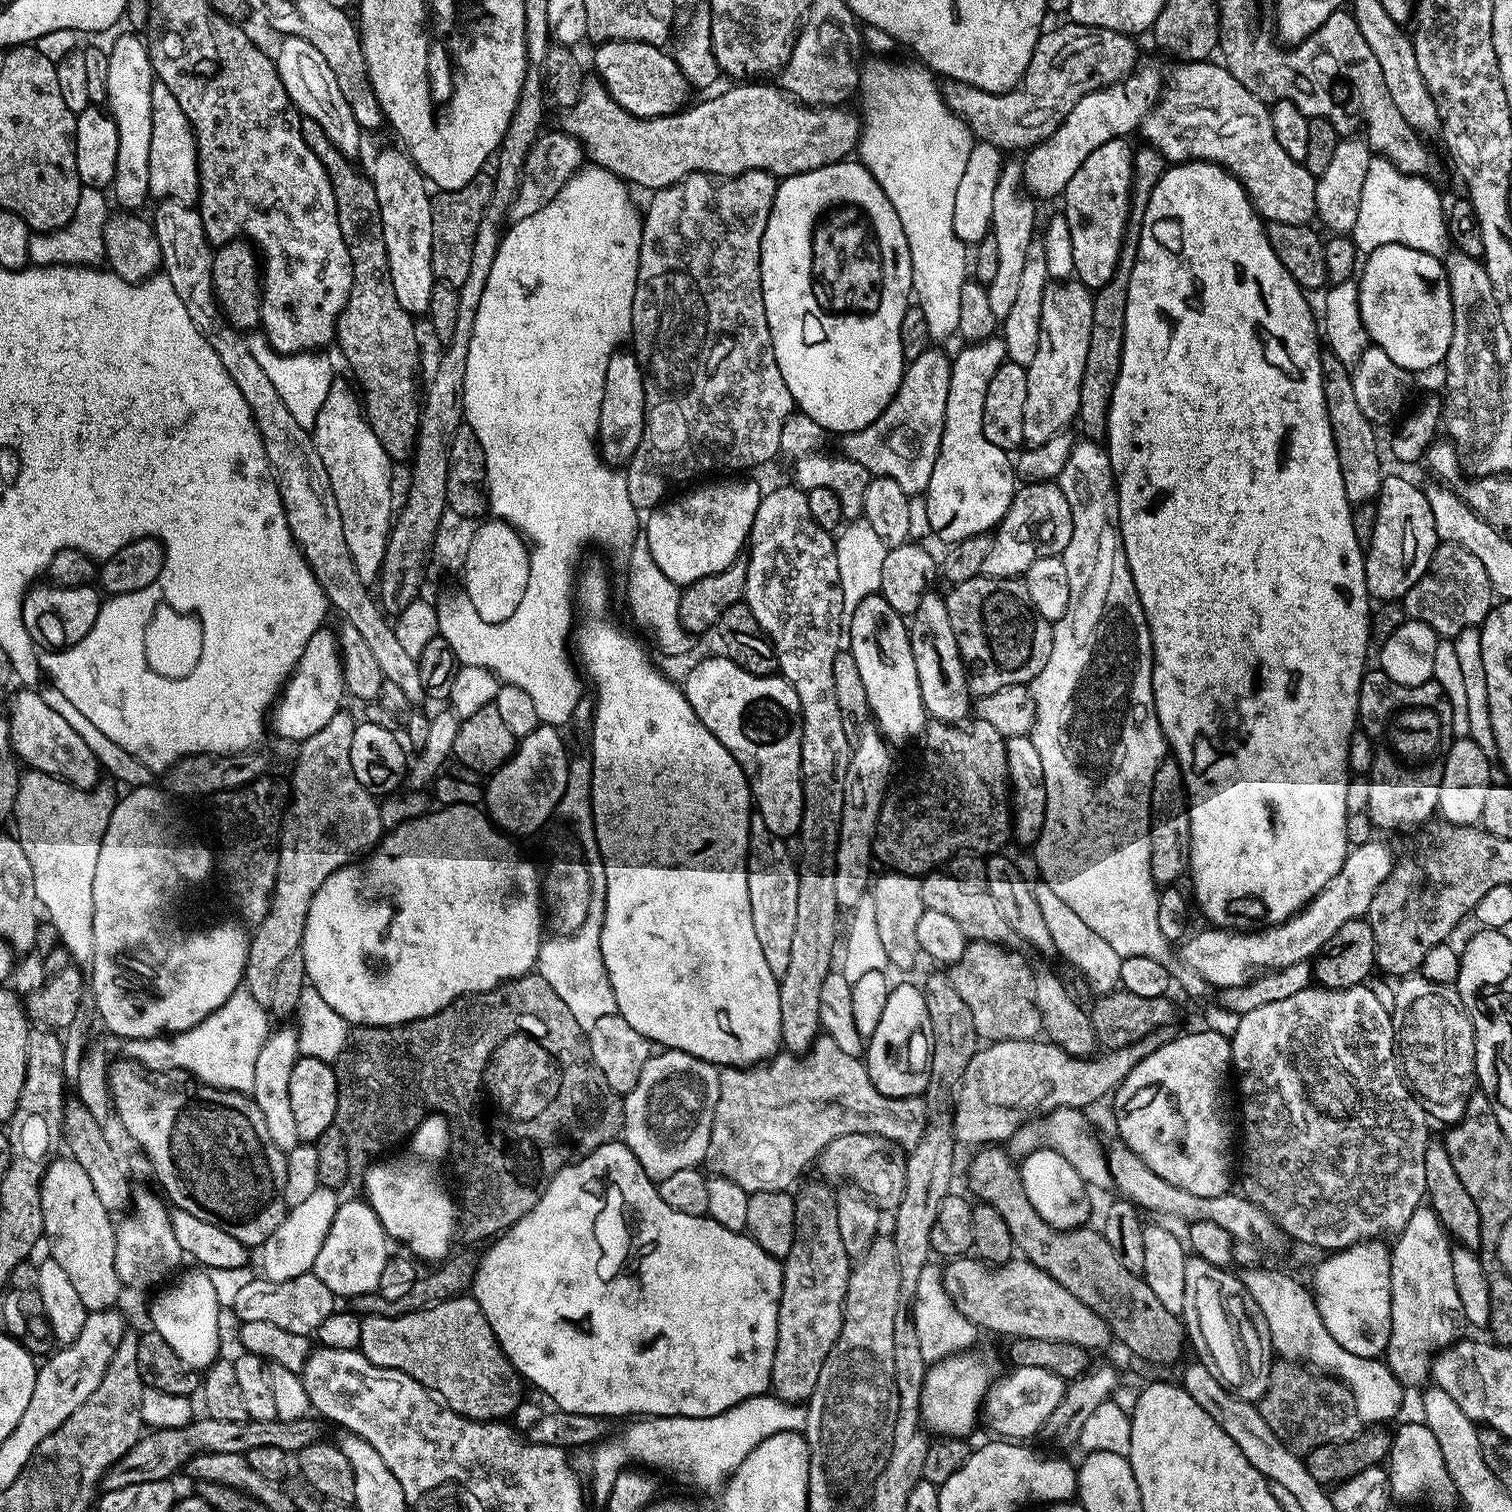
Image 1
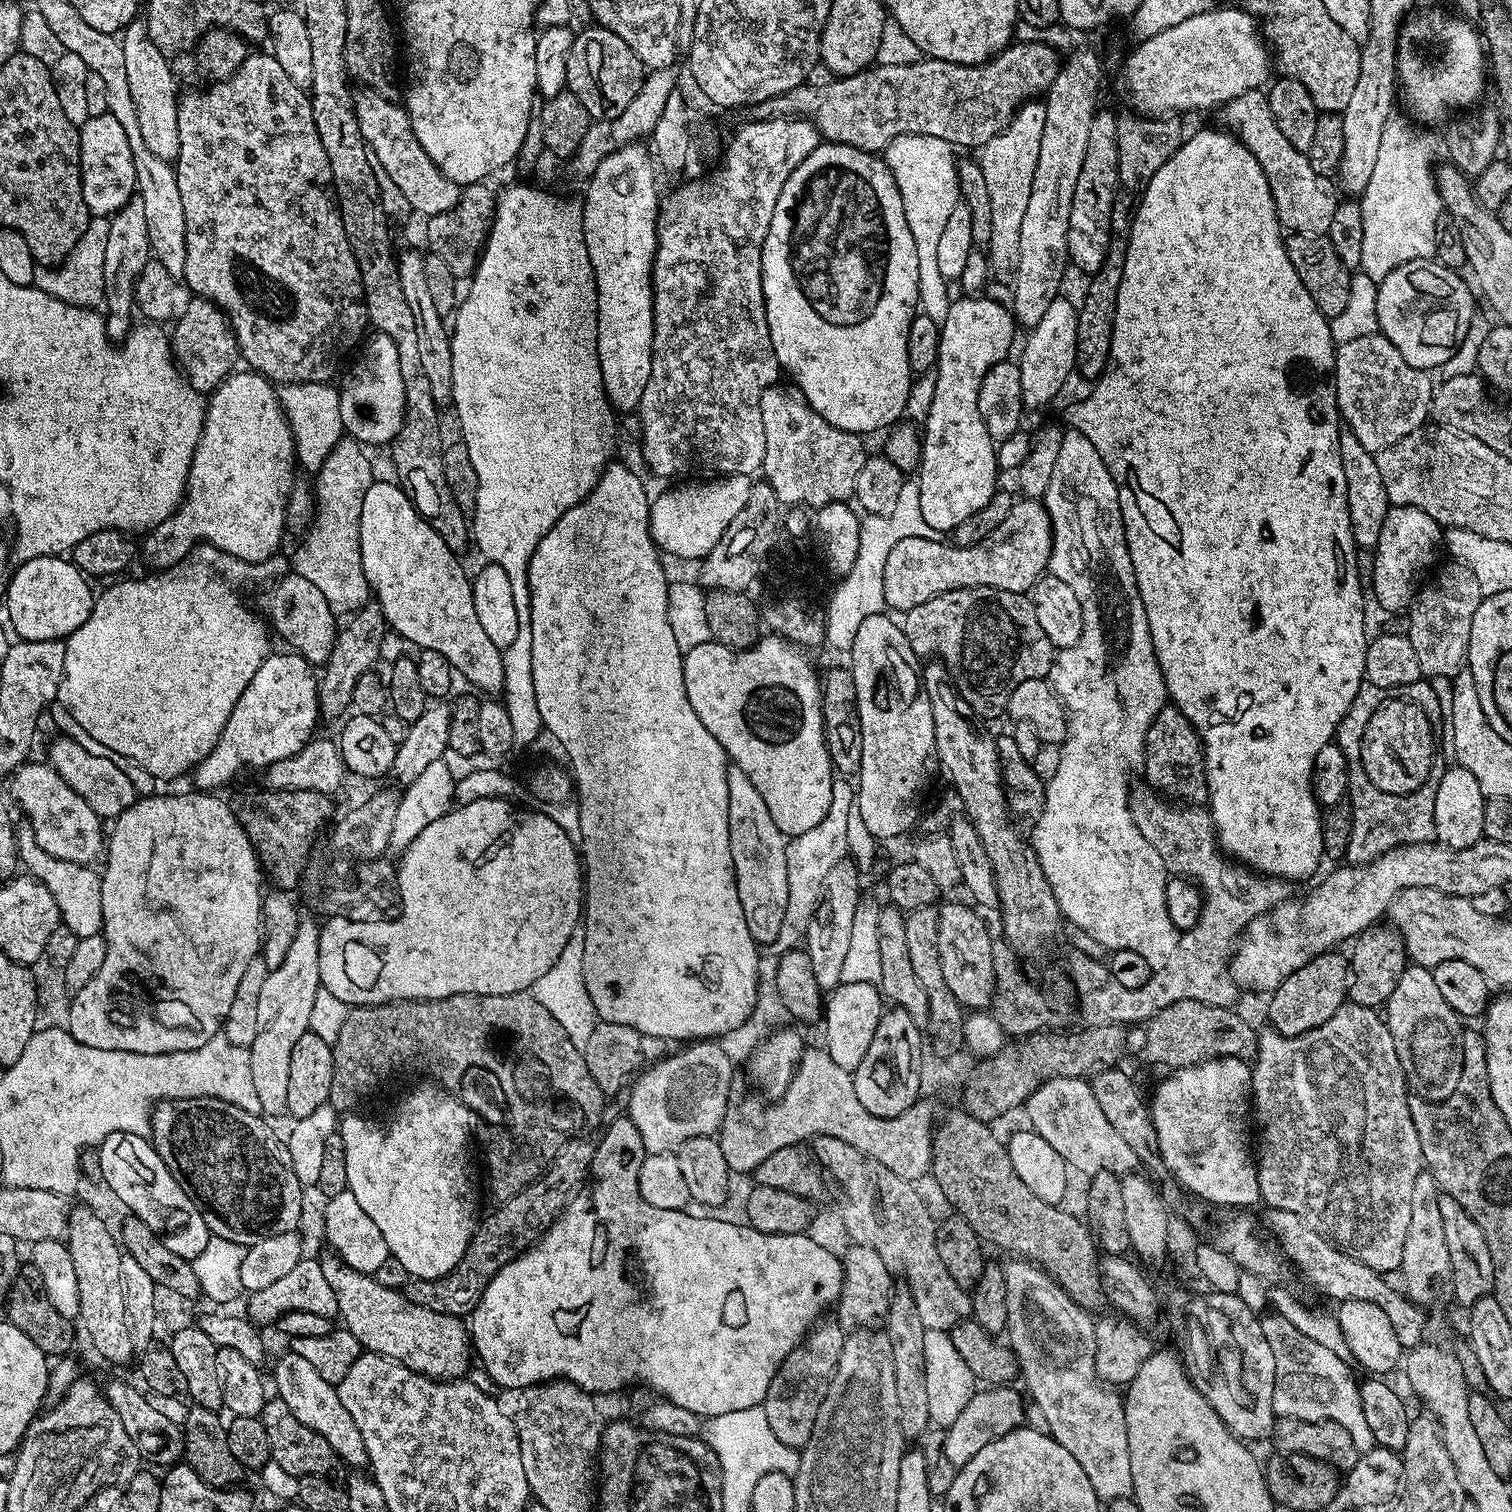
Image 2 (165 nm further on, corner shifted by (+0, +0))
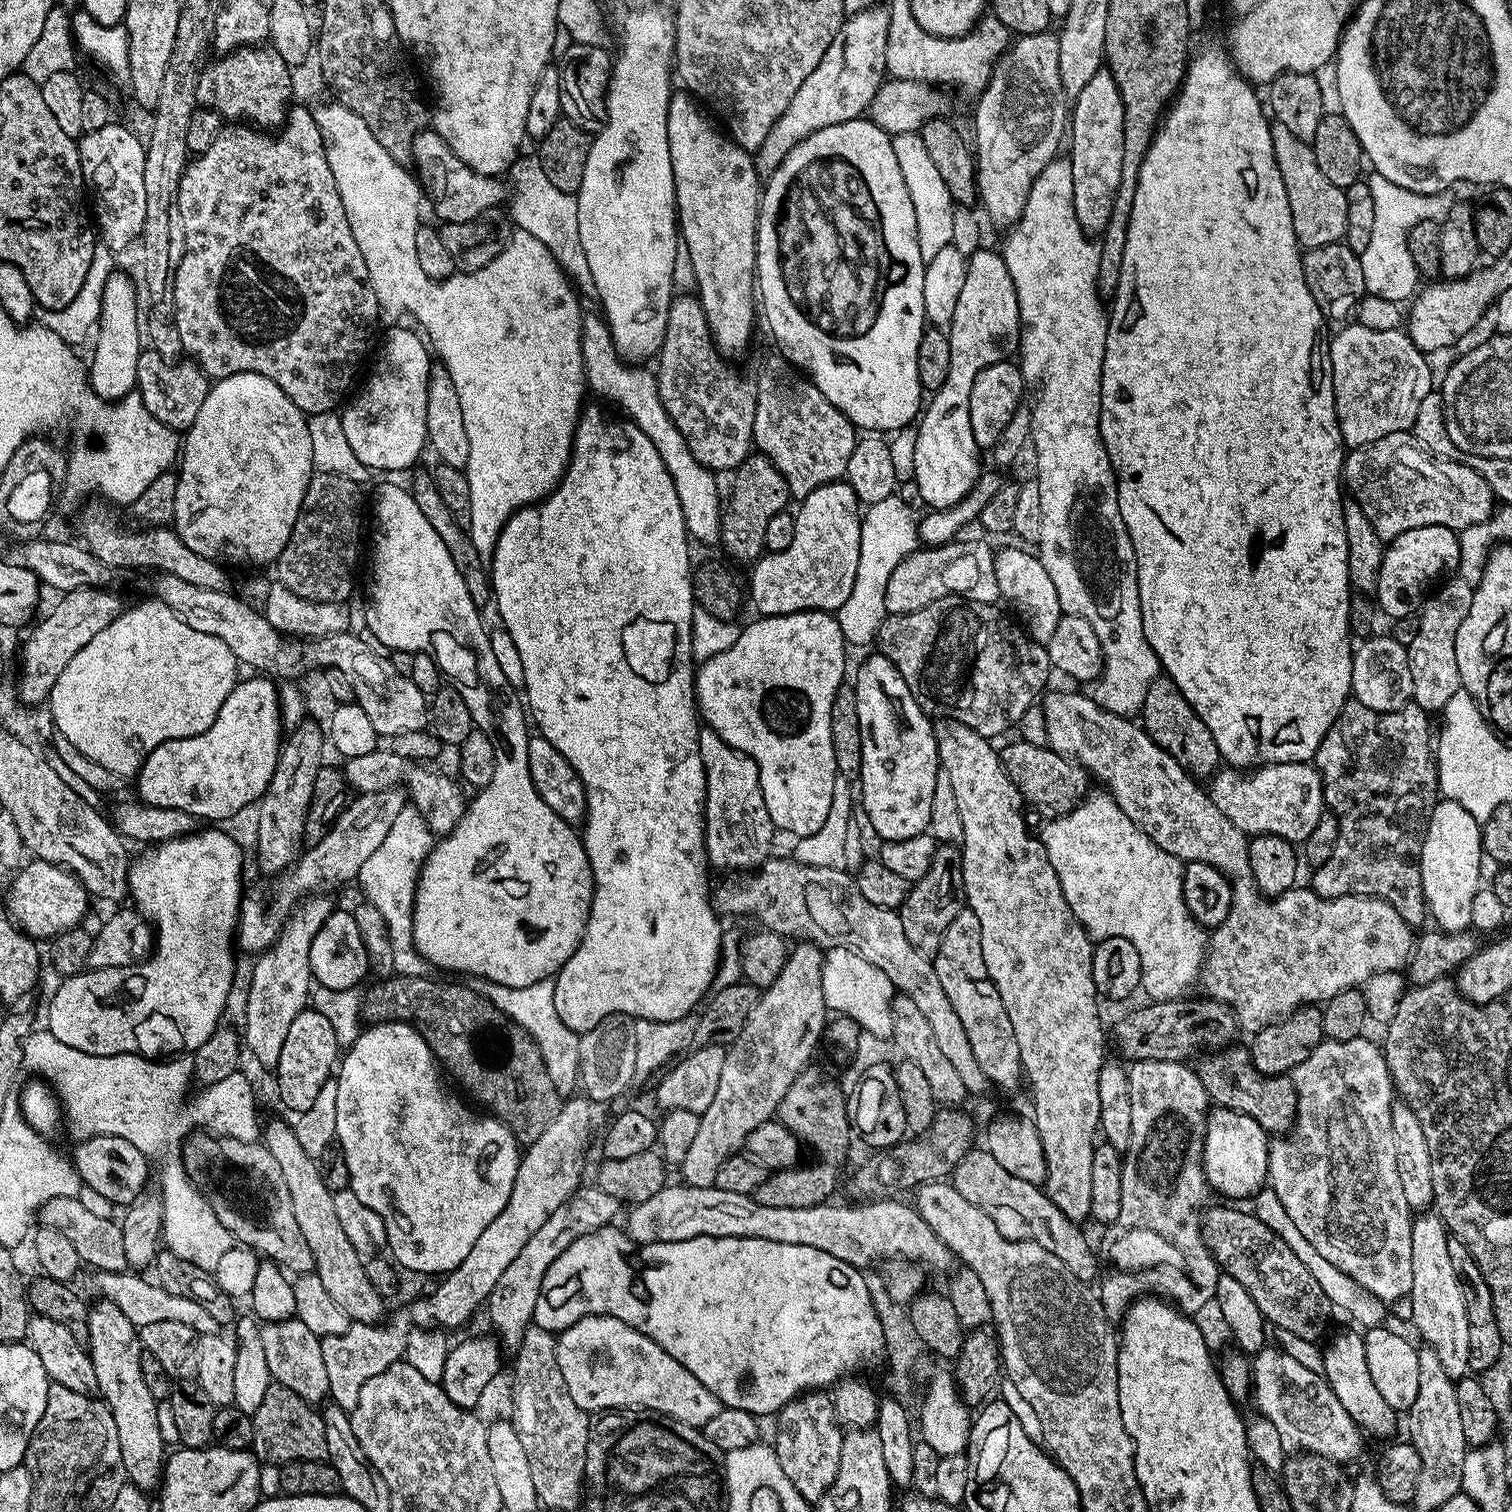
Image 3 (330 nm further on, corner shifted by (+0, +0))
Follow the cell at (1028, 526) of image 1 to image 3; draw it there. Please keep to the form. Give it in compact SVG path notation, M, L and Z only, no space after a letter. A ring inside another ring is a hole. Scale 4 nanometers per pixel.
M964 540L938 545L920 546L898 562L886 585L885 610L889 616L910 614L930 606L930 602L947 596L966 594L969 600L996 604L1001 599L998 579L995 578L994 548L980 540Z

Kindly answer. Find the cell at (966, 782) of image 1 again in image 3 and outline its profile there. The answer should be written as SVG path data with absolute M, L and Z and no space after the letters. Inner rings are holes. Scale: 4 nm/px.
M1019 738L1013 744L1002 748L1004 769L1020 791L1020 798L1029 809L1041 816L1041 821L1056 820L1074 811L1089 795L1088 780L1090 773L1082 765L1073 762L1067 756L1060 756L1053 748L1047 746L1030 746L1030 742Z

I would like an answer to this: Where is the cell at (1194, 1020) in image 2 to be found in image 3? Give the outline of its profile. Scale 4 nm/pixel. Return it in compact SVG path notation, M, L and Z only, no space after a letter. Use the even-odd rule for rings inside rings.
M1229 1046L1199 1057L1200 1064L1195 1065L1195 1070L1202 1086L1206 1086L1209 1101L1254 1118L1269 1134L1291 1133L1296 1123L1296 1107L1300 1097L1291 1075L1261 1076L1254 1066L1251 1051L1247 1047L1236 1047Z

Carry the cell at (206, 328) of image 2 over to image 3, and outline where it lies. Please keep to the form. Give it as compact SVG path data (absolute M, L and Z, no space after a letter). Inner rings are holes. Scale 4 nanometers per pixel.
M141 351L135 391L140 393L146 410L150 410L150 414L166 427L187 430L194 418L198 418L198 410L202 410L202 402L206 402L209 387L210 377L191 359L184 358L173 362L157 352Z

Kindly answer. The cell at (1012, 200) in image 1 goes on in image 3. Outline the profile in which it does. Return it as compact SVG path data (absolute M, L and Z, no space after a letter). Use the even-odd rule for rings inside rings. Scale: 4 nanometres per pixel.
M1051 31L1039 32L1033 36L1020 36L1019 39L1009 47L996 62L996 67L991 69L988 85L984 87L983 92L979 93L976 104L976 144L974 140L974 155L976 157L976 186L978 189L978 200L988 211L988 216L997 224L1001 230L1007 230L1014 224L1020 223L1020 215L1026 206L1026 198L1030 194L1030 186L1042 174L1044 168L1049 167L1052 161L1057 159L1060 148L1060 139L1065 139L1066 129L1070 124L1070 104L1064 95L1062 86L1062 70L1058 68L1058 39Z

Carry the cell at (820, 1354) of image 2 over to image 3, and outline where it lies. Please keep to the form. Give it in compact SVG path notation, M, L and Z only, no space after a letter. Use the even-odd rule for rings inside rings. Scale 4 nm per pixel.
M824 1390L801 1392L793 1400L775 1413L776 1440L774 1447L778 1462L786 1473L788 1484L804 1500L815 1502L826 1494L838 1474L838 1462L842 1458L844 1432L834 1414L834 1402Z

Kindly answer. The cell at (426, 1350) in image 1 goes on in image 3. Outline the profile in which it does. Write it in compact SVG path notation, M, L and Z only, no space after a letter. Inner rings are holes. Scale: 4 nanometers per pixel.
M272 1120L263 1125L262 1143L274 1154L278 1167L282 1170L282 1178L286 1178L286 1190L290 1190L290 1206L294 1206L294 1218L298 1221L298 1230L302 1230L302 1238L310 1245L310 1254L314 1254L314 1271L322 1278L322 1286L334 1298L349 1321L358 1324L374 1324L385 1319L385 1297L374 1290L370 1278L366 1278L364 1260L354 1250L350 1238L342 1231L338 1213L334 1211L332 1192L326 1190L322 1177L318 1174L315 1159L302 1150L298 1143L295 1127L284 1120Z

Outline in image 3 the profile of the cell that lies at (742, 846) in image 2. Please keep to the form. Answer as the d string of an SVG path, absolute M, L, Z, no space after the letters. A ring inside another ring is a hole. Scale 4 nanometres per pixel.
M703 727L699 734L699 754L706 774L704 799L704 845L713 869L755 870L769 859L772 848L772 819L762 798L758 766L754 758L734 750L718 738L715 731Z

